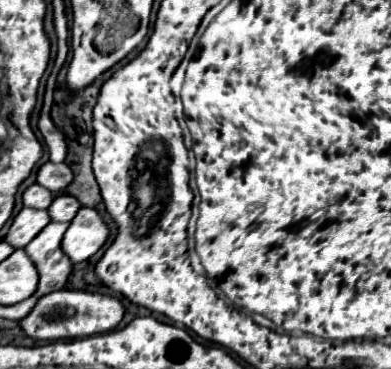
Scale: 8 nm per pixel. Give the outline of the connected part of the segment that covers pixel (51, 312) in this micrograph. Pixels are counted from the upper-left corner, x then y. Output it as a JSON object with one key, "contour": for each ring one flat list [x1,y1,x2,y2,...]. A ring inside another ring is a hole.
{"contour":[[53,291,49,295,43,295,31,313,19,321,19,327,29,335,31,339,39,341,59,341,59,339,79,339,79,337,91,337,99,333,107,333,119,325,123,319,123,303,117,297,101,295,101,293,85,293,85,291]]}

